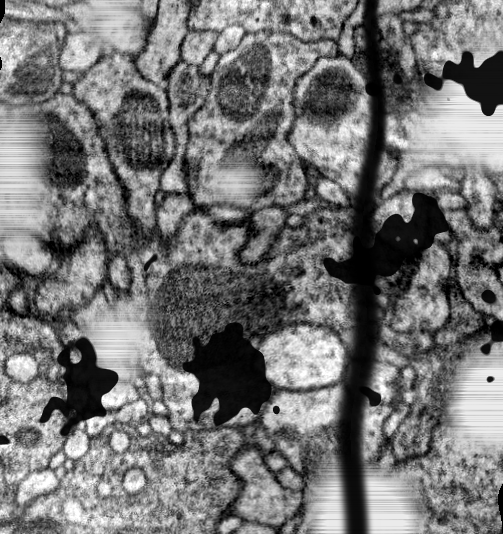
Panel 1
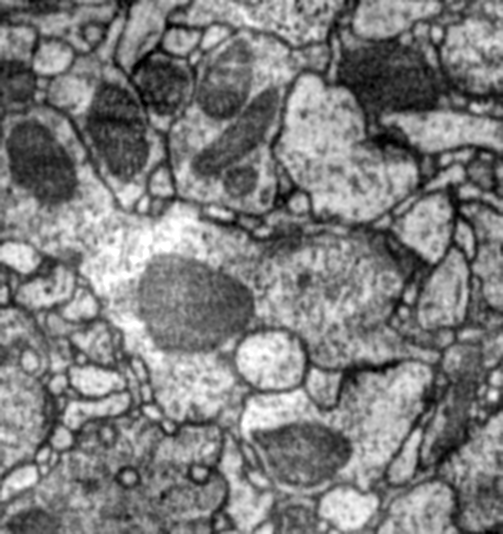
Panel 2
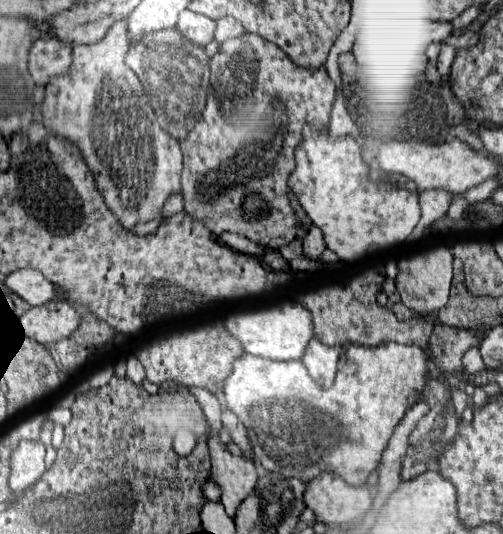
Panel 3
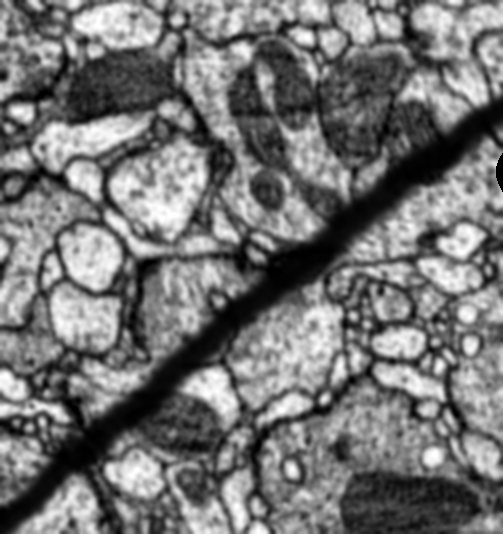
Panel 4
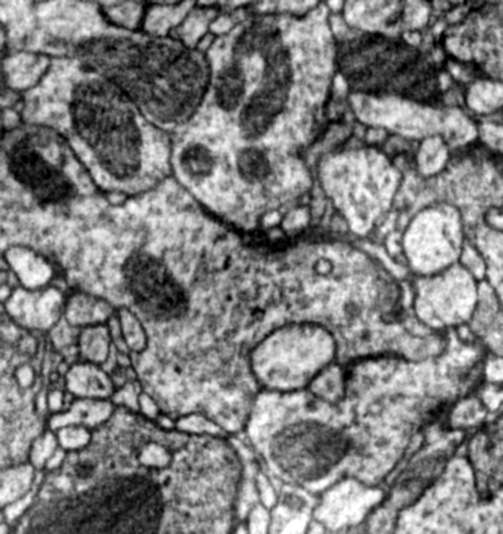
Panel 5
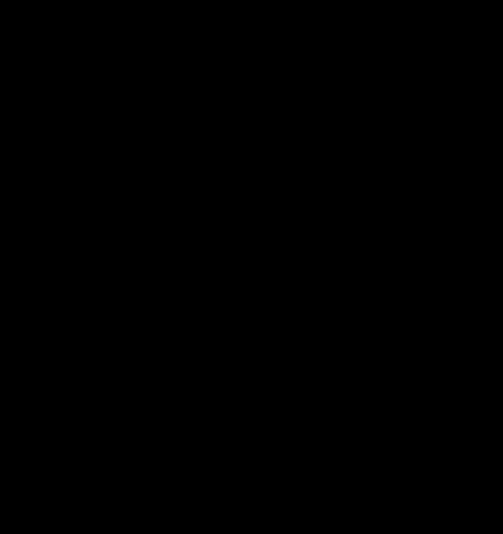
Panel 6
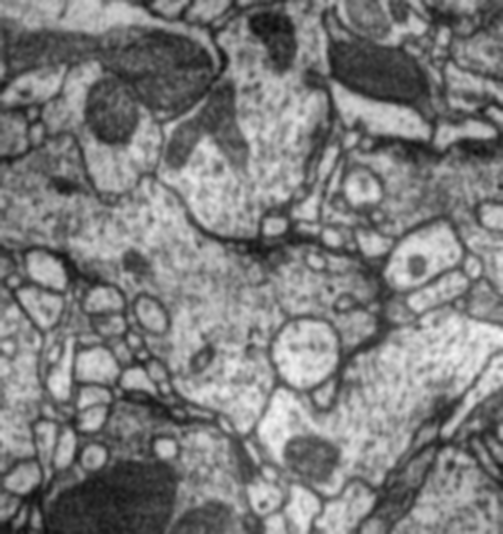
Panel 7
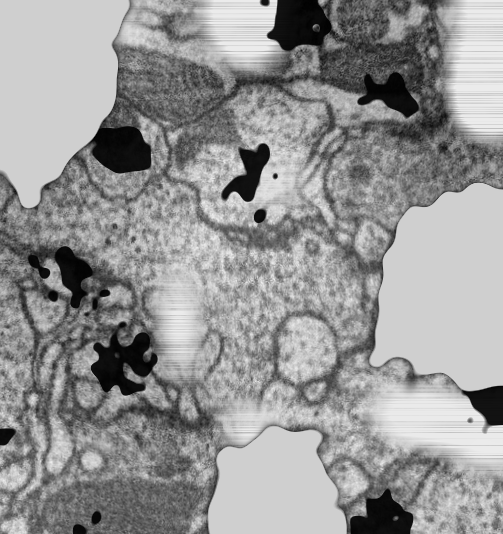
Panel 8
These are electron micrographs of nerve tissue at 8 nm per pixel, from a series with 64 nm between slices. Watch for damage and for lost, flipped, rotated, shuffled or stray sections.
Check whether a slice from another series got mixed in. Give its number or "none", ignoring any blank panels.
none

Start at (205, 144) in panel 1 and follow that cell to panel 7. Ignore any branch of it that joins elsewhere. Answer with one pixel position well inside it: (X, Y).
(245, 145)

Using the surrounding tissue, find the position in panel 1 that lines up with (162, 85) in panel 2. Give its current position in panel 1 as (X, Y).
(186, 84)

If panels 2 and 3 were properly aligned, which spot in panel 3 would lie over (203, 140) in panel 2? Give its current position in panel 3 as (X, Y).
(214, 156)

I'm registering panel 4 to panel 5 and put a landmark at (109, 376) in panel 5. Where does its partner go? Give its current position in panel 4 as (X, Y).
(376, 332)

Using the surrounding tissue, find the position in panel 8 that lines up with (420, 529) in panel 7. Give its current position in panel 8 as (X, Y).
(423, 532)

